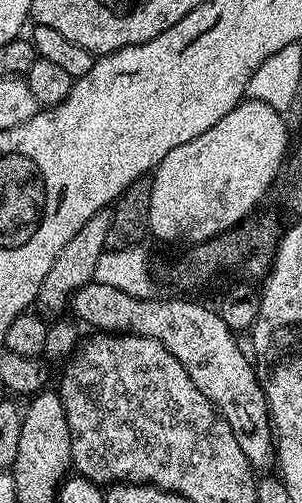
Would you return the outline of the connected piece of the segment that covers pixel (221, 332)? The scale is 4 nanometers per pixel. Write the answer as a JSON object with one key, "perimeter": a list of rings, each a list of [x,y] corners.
{"perimeter":[[[93,279],[89,284],[82,285],[76,293],[72,293],[69,309],[76,313],[74,316],[84,326],[92,325],[95,331],[102,331],[107,335],[121,335],[130,331],[134,336],[152,337],[153,340],[159,341],[169,351],[169,355],[173,355],[173,359],[177,359],[181,367],[189,371],[189,379],[193,379],[197,391],[201,391],[201,395],[205,395],[205,399],[209,399],[215,410],[229,423],[241,451],[245,451],[245,459],[249,459],[251,468],[256,471],[267,471],[270,470],[267,469],[270,465],[272,468],[276,464],[275,434],[271,428],[271,415],[267,411],[263,389],[259,386],[259,380],[255,378],[255,366],[247,361],[238,349],[236,334],[214,308],[206,309],[195,301],[182,301],[179,297],[154,295],[134,298],[125,291],[119,291],[117,287],[107,287]]]}

